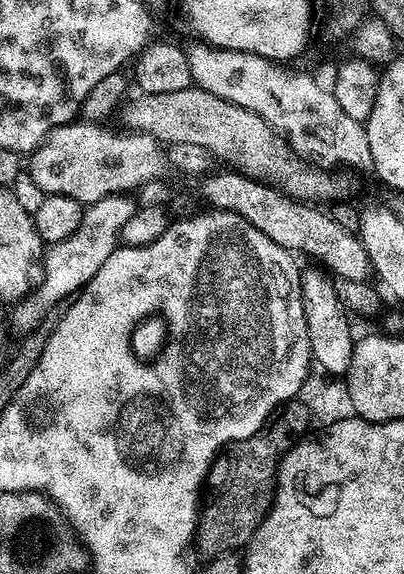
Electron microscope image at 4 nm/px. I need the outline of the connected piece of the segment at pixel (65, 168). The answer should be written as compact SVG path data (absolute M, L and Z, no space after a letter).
M84 119L69 122L53 129L30 154L31 161L27 165L27 171L46 196L62 194L82 205L90 205L111 194L129 193L138 190L147 182L164 180L167 177L166 173L170 172L171 166L167 160L166 150L150 133L130 129L117 132L107 126L108 124L102 122Z

